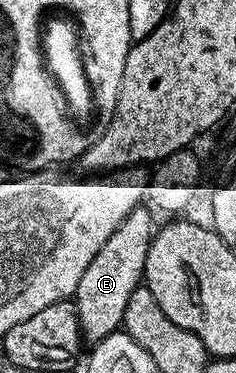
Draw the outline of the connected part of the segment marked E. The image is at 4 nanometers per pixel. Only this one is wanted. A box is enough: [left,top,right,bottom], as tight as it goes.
[72,205,156,345]

